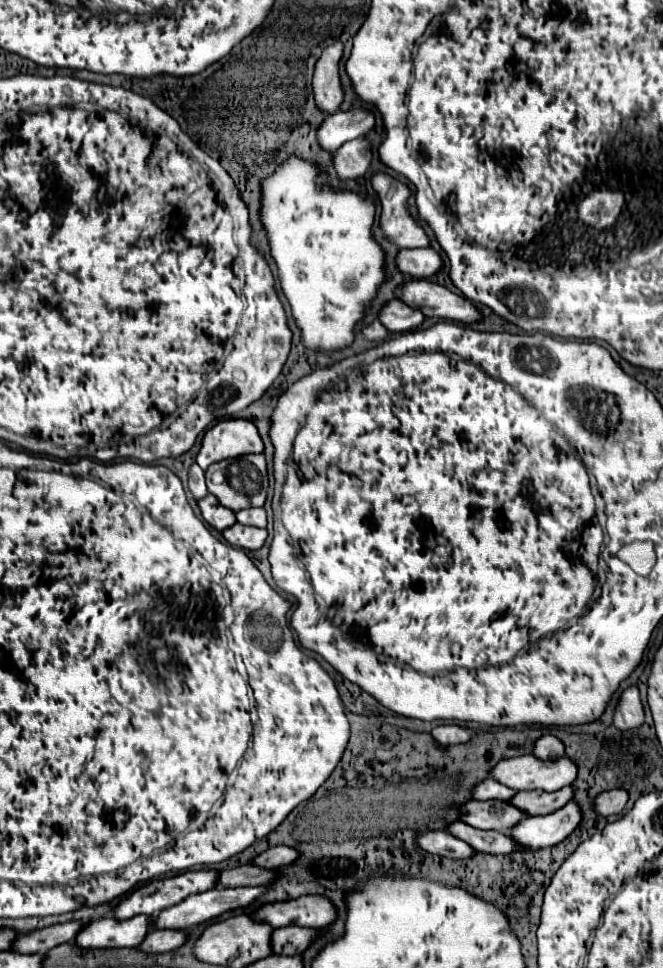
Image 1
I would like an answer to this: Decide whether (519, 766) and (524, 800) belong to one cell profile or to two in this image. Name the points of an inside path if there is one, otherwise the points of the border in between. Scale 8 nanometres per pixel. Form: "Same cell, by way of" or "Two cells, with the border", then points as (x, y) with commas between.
Two cells, with the border (515, 792), (525, 790), (542, 790), (552, 792), (558, 791), (558, 789), (562, 789), (562, 787), (573, 785)

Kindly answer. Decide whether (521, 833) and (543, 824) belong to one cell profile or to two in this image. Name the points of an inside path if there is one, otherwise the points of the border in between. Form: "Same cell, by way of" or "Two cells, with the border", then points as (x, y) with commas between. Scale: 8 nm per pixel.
Same cell, by way of (532, 827)

